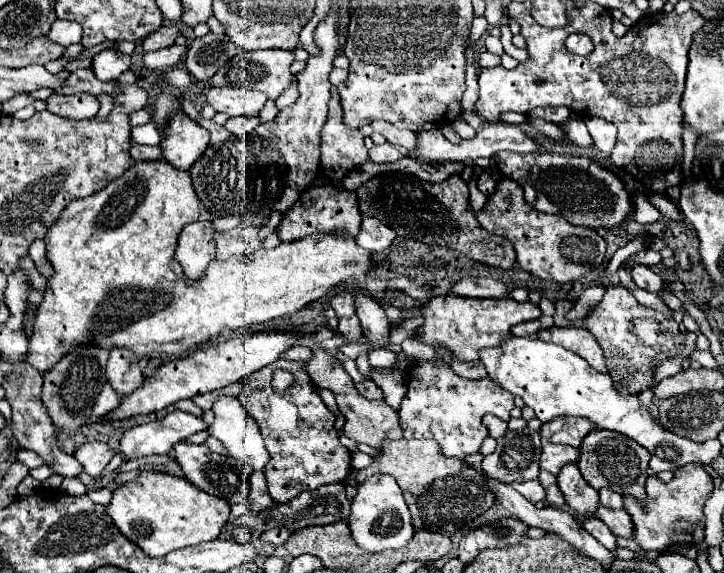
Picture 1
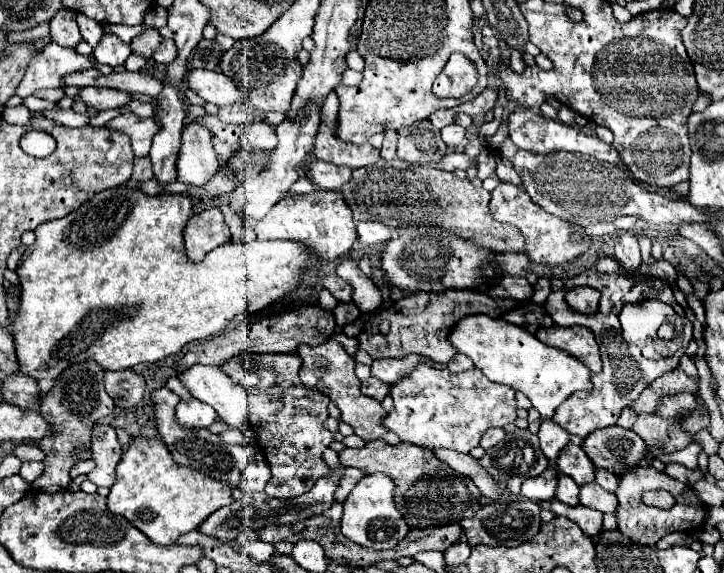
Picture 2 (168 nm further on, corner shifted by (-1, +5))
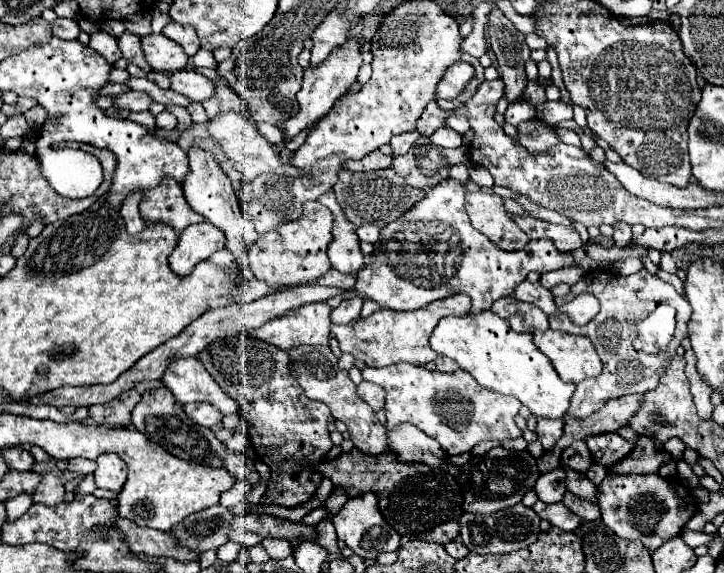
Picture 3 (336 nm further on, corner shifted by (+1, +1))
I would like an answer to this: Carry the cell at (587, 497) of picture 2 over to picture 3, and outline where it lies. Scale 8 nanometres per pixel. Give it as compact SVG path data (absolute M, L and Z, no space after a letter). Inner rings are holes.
M565 470L567 472L567 490L573 492L575 496L589 500L589 502L597 502L597 486L581 472L573 472L573 470Z

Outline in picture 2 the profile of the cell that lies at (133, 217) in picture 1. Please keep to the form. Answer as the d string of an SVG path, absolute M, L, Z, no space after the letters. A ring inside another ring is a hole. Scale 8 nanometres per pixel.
M119 186L113 190L103 190L93 200L85 202L73 214L67 214L61 220L49 220L49 222L41 224L35 230L37 240L31 246L27 246L27 250L19 262L19 268L17 268L17 274L21 280L21 304L19 304L19 314L15 316L11 328L13 328L13 340L15 340L15 350L17 350L21 368L37 380L41 380L41 378L55 380L71 364L85 362L85 360L95 360L105 370L127 370L137 364L161 362L169 356L179 354L181 348L189 342L207 340L207 338L217 336L221 330L227 328L227 324L237 314L259 312L259 310L271 306L273 302L281 300L289 292L297 290L301 286L303 272L317 264L317 258L307 250L307 246L301 246L299 242L293 242L293 240L273 240L273 242L253 242L253 244L227 242L209 252L202 262L189 262L185 256L185 250L183 250L183 234L181 232L191 214L193 214L193 202L191 202L189 194L169 194L169 192L161 194L159 192L159 194L151 196L151 194L145 194L143 190L129 190L125 186Z

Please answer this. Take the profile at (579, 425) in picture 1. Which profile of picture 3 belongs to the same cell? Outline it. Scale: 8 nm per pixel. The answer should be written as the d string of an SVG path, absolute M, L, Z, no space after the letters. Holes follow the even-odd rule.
M591 270L581 278L581 282L571 286L571 294L581 294L581 292L591 292L601 304L599 314L589 324L577 326L569 320L567 314L549 316L551 328L561 330L561 332L571 332L571 334L583 334L583 336L591 338L591 342L603 362L603 372L597 378L587 378L587 380L579 382L575 388L575 394L573 394L571 406L569 406L569 414L573 414L577 418L585 418L585 416L593 414L611 398L619 398L623 394L645 394L645 392L653 390L659 384L659 378L663 376L671 356L675 354L673 348L679 346L679 342L687 336L687 322L692 313L692 308L684 296L681 296L671 284L659 280L655 274L649 274L647 270L639 270L637 274L631 274L631 276L619 276L619 274L603 272L603 270ZM657 304L669 304L677 310L677 314L675 314L677 330L663 354L645 354L643 344L641 344L641 334L637 334L637 324L641 320L645 320L647 314L651 314Z

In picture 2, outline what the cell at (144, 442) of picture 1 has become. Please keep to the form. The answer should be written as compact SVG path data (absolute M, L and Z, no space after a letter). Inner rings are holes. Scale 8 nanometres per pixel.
M199 400L179 402L175 416L177 416L177 422L185 428L207 428L217 418L217 414L211 410L211 406L199 402Z

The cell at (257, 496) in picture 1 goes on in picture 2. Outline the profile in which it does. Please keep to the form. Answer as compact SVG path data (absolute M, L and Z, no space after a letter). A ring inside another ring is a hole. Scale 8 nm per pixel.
M267 462L249 464L249 466L243 470L243 474L241 474L241 490L243 490L245 494L261 492L261 490L265 490L269 478L271 478L271 470L269 470Z

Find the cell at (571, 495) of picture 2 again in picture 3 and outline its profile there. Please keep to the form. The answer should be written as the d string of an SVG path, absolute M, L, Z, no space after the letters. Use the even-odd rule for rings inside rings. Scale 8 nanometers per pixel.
M567 492L565 498L563 498L563 504L573 510L579 518L583 520L589 520L589 522L595 522L601 518L601 510L599 510L599 504L597 502L583 502L581 498L575 498L575 494Z

